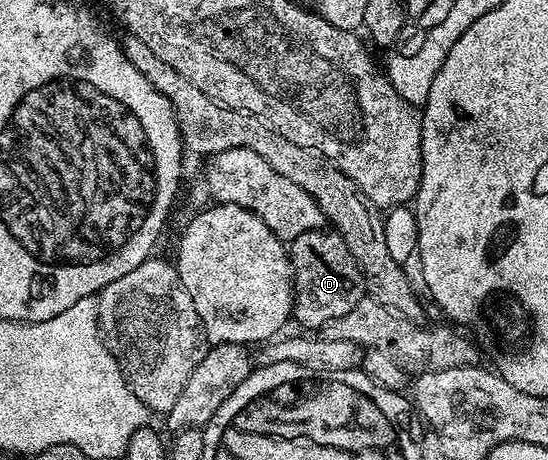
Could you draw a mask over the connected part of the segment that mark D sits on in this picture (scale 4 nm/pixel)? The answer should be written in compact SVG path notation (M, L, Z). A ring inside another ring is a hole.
M334 229L307 231L290 243L290 258L292 260L292 319L304 327L323 327L350 313L358 305L358 301L366 298L364 278L350 253L346 249L346 241Z

